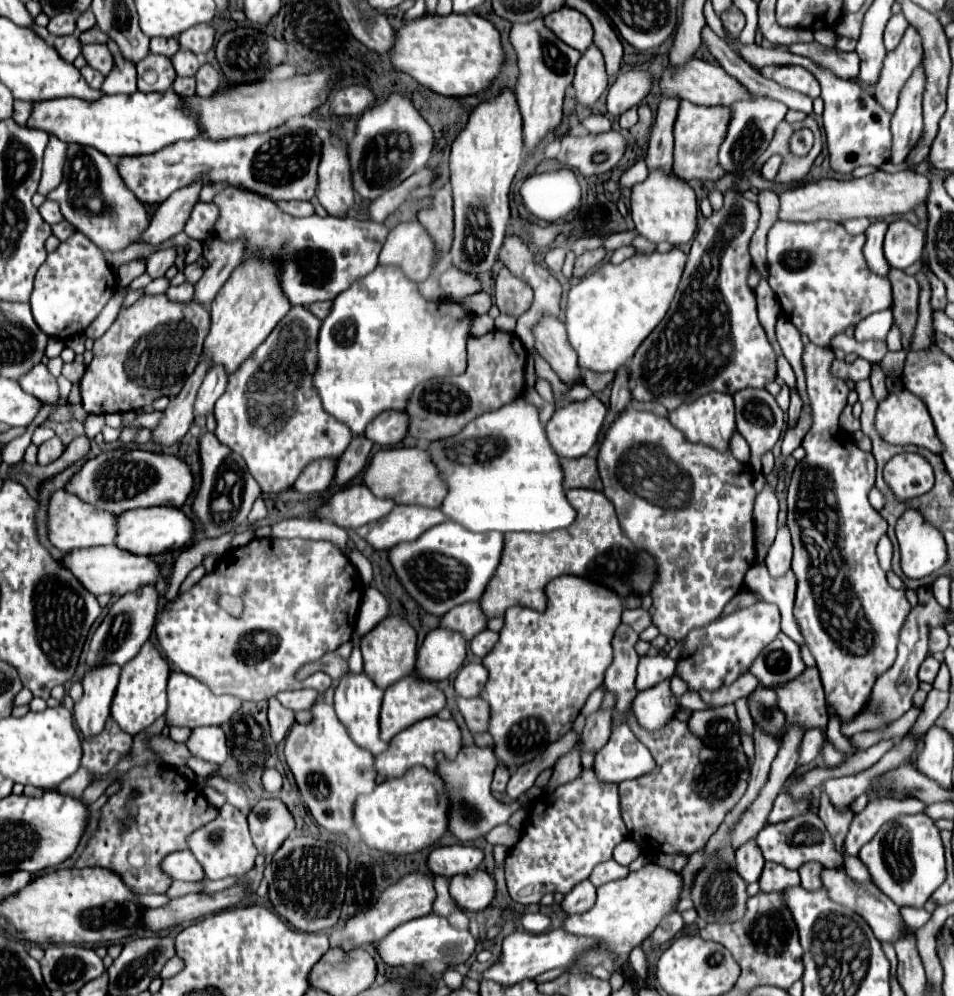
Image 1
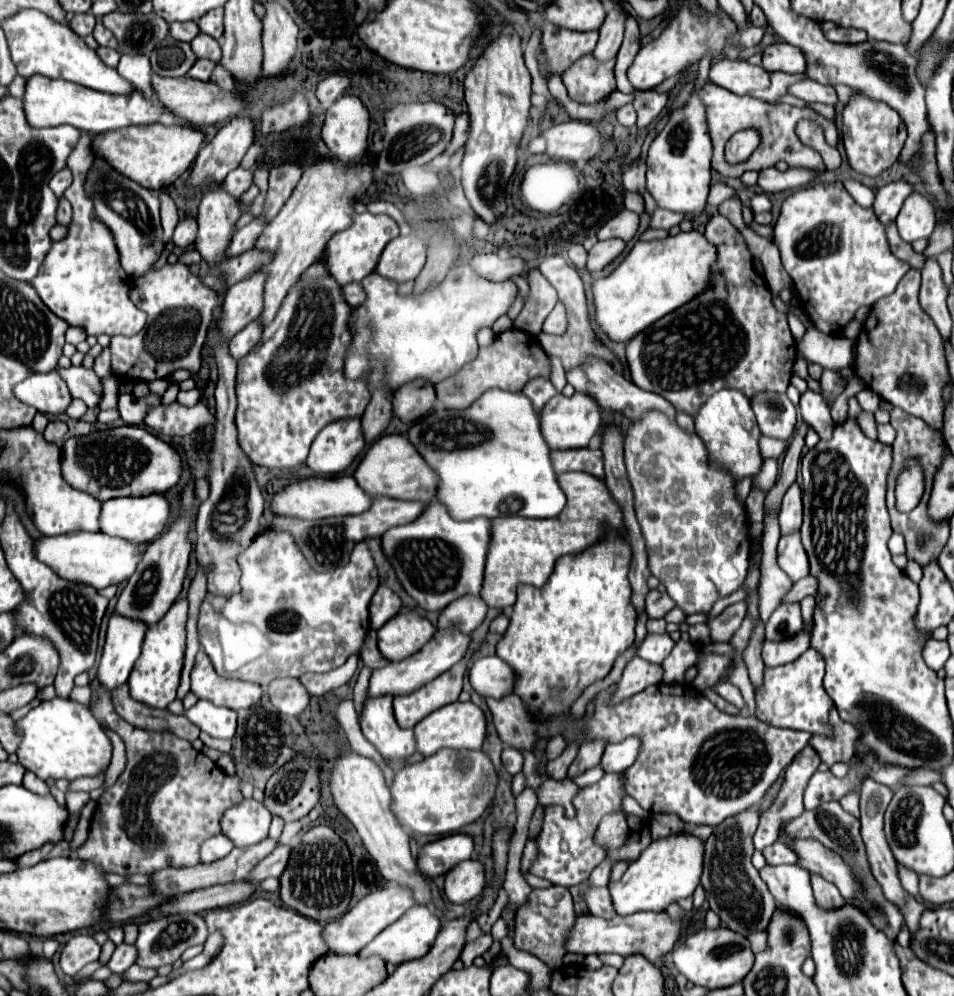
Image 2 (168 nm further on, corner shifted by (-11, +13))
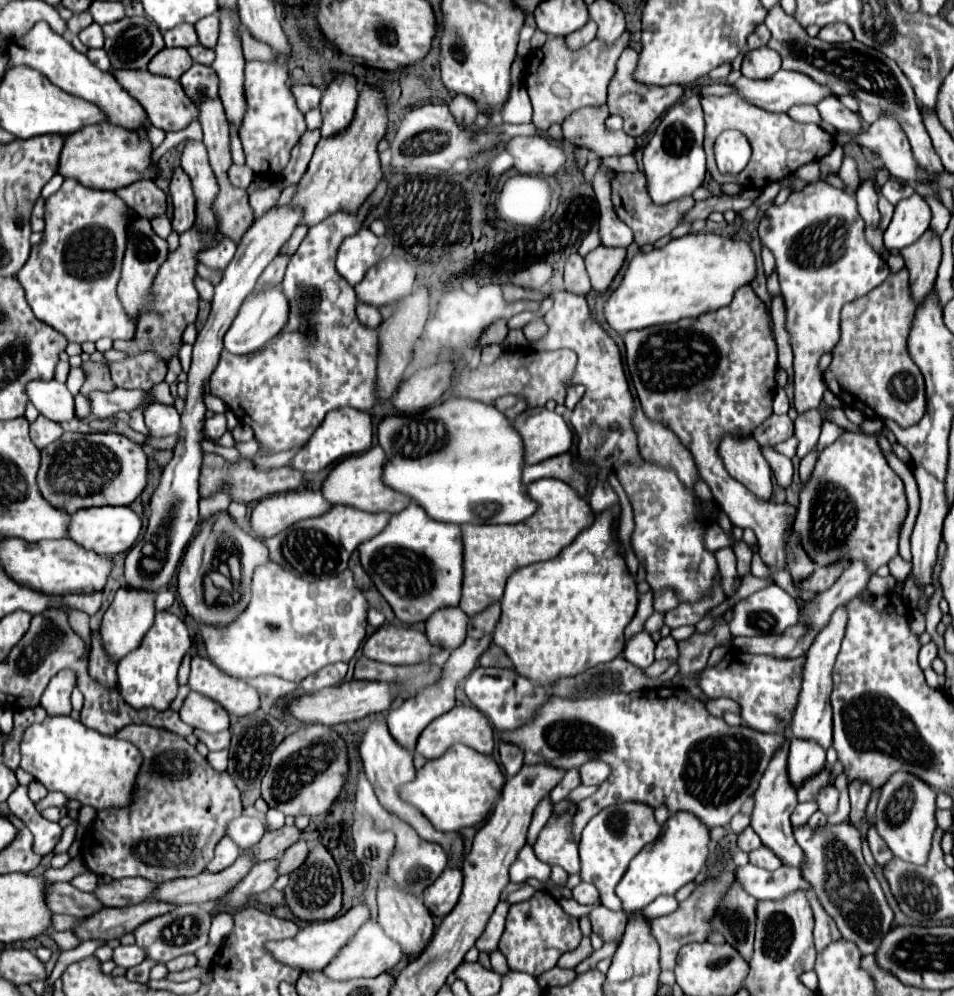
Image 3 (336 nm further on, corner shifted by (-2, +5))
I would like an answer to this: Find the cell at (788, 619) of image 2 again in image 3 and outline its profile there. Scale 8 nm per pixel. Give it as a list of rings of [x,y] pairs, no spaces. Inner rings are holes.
[[[768,586],[746,600],[738,602],[734,606],[734,620],[730,622],[732,636],[762,636],[762,634],[780,634],[790,624],[796,624],[796,618],[800,616],[800,606],[794,598],[790,598],[782,588]]]

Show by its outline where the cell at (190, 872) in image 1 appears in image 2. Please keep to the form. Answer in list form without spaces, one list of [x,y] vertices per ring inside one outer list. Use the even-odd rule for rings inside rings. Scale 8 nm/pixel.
[[[217,834],[201,846],[201,862],[213,862],[217,858],[225,858],[231,850],[233,850],[233,842],[223,834]]]

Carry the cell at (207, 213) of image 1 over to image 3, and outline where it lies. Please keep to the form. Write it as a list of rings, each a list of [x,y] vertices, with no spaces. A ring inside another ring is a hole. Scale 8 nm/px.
[[[232,164],[232,166],[228,168],[228,180],[232,182],[234,188],[246,190],[246,188],[250,186],[250,182],[254,180],[254,172],[252,172],[252,168],[248,168],[248,166],[236,166],[236,164]]]

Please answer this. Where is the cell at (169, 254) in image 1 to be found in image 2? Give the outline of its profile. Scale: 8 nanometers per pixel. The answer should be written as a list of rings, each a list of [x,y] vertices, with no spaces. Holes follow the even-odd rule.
[[[195,216],[181,218],[173,234],[175,246],[189,246],[195,242],[195,238],[197,238],[197,218]]]

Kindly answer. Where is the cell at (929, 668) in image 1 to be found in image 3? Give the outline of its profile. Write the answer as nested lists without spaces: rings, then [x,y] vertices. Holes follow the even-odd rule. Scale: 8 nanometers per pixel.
[[[934,642],[924,644],[924,646],[920,648],[920,668],[922,668],[922,670],[930,668],[936,656],[938,656],[938,654],[936,654],[936,644],[934,644]]]

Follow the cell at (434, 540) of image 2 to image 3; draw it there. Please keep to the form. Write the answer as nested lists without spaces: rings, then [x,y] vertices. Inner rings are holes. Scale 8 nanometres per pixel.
[[[410,504],[392,516],[388,528],[360,544],[360,562],[380,594],[388,600],[398,620],[424,622],[432,612],[458,606],[464,578],[464,542],[460,524],[432,520],[422,506]]]

